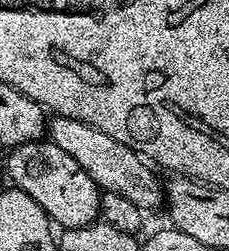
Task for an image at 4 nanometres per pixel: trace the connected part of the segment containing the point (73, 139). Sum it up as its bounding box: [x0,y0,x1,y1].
[46,116,164,211]

